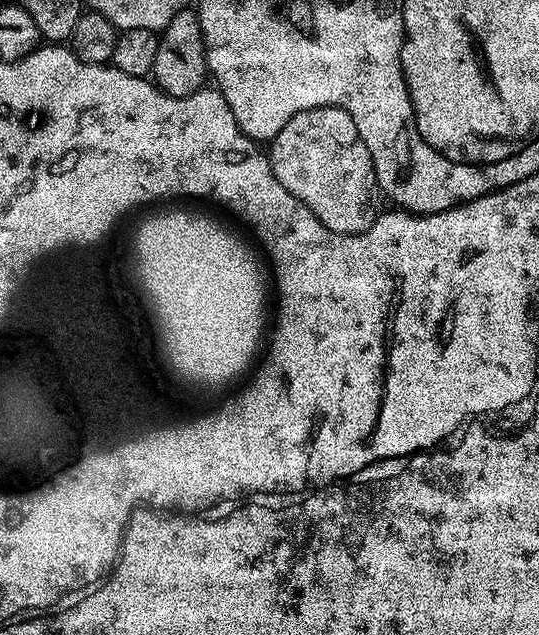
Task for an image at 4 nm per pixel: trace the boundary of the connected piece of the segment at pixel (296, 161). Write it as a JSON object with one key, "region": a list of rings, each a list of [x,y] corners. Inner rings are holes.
{"region":[[[330,105],[310,108],[309,111],[301,111],[293,115],[293,118],[289,119],[281,131],[272,138],[267,154],[271,169],[281,185],[313,211],[315,220],[334,233],[366,234],[378,217],[379,207],[376,205],[377,199],[379,200],[379,188],[372,156],[369,155],[368,148],[359,137],[352,116],[343,108]]]}

